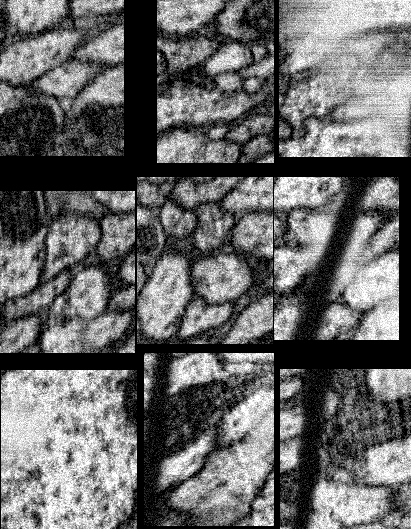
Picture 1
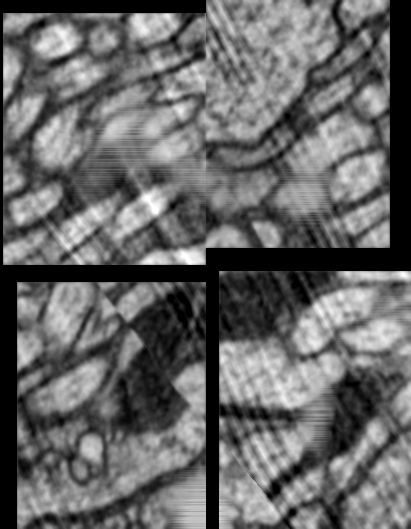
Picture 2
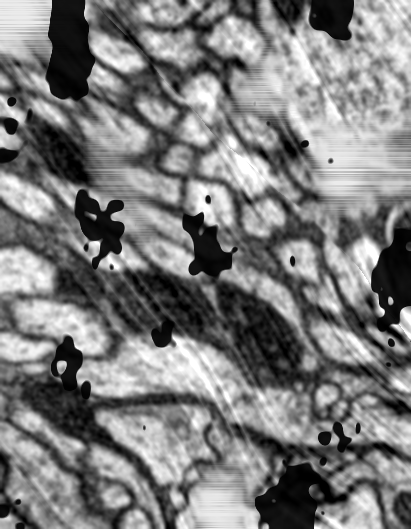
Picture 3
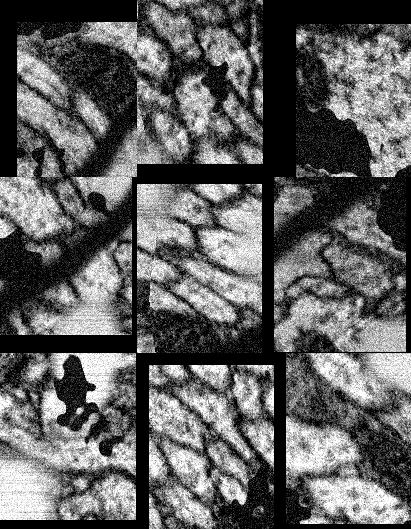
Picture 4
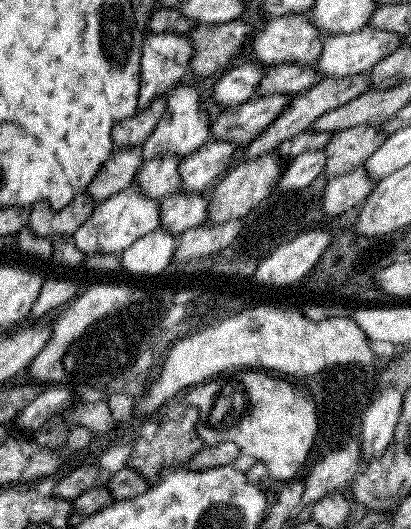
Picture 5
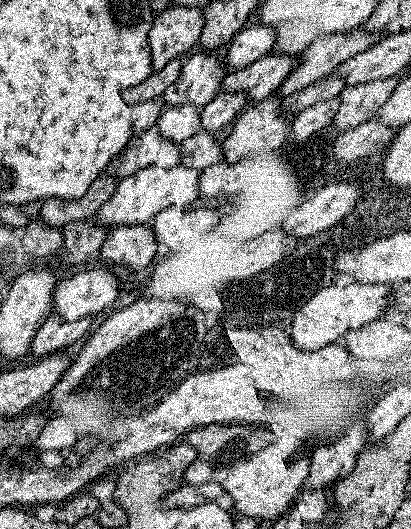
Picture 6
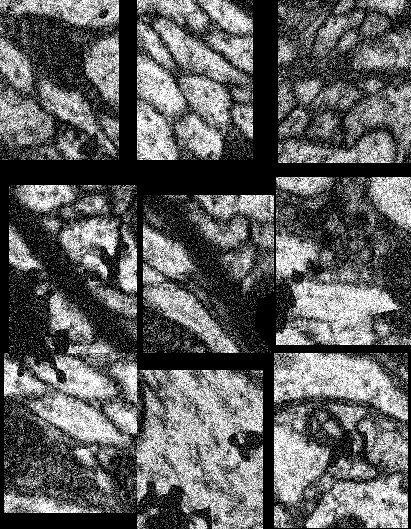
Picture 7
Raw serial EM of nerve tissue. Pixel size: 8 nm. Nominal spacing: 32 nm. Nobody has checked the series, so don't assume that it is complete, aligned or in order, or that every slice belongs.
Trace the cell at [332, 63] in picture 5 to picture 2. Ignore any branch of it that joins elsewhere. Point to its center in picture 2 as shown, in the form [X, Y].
[154, 23]

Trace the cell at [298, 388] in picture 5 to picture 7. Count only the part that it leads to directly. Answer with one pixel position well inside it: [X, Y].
[279, 449]

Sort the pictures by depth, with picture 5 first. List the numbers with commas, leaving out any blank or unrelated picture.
5, 7, 1, 6, 4, 2, 3

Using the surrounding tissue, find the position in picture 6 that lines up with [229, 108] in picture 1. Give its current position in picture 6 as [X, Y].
[55, 489]

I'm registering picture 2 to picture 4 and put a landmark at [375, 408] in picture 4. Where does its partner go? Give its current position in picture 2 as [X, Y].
[110, 248]

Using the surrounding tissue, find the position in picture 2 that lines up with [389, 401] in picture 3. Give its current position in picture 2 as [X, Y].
[30, 461]

